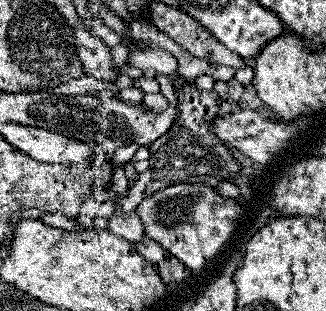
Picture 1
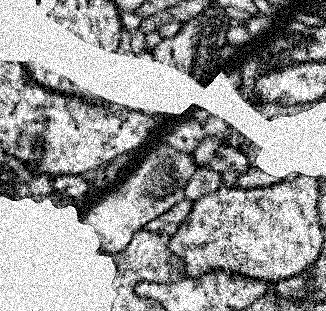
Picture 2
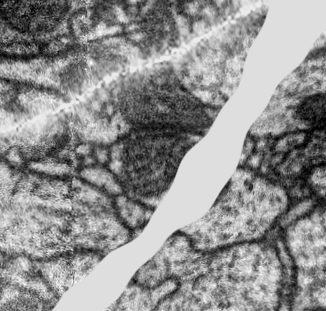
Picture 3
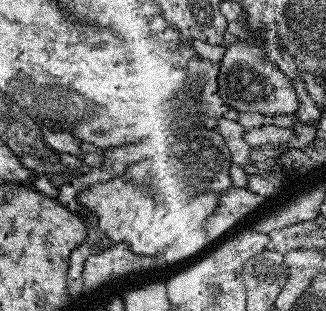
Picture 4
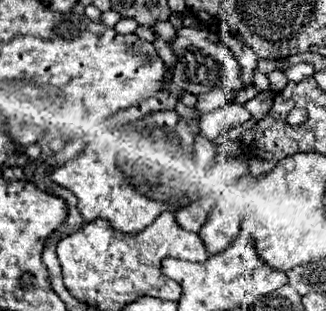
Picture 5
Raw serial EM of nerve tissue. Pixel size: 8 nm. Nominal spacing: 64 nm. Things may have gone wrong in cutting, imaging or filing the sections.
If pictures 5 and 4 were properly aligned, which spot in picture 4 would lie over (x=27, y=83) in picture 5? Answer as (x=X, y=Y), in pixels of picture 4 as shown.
(x=78, y=95)

